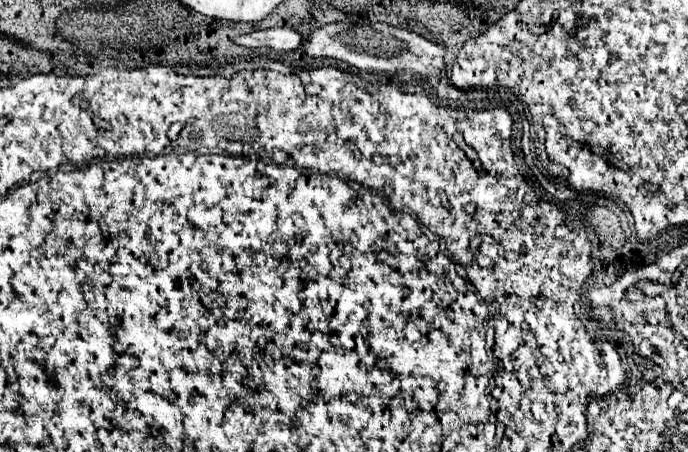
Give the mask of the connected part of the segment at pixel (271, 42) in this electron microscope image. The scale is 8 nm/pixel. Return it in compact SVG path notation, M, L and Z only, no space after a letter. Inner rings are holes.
M280 27L280 29L262 29L262 31L252 31L246 35L238 35L232 39L236 45L244 47L272 47L278 51L294 51L302 45L302 37L290 29L290 27Z

